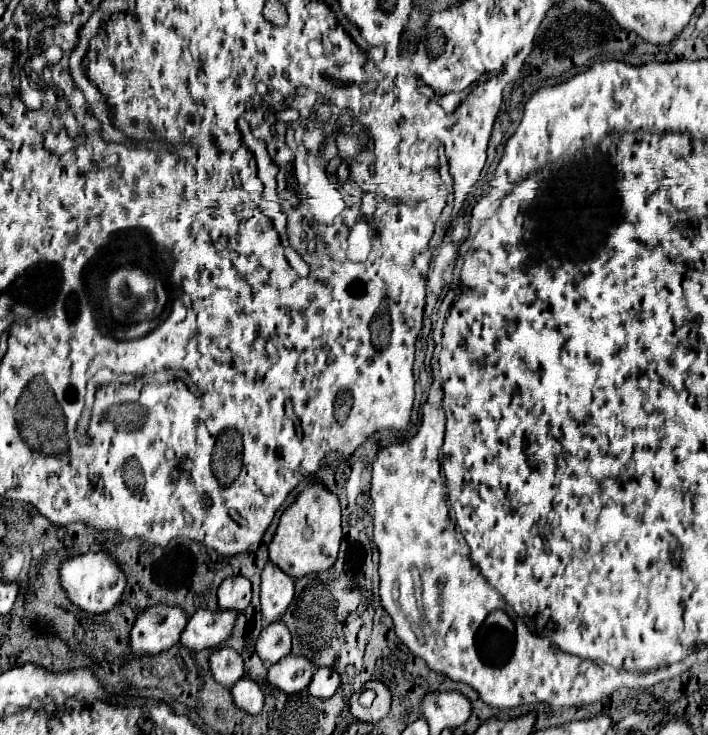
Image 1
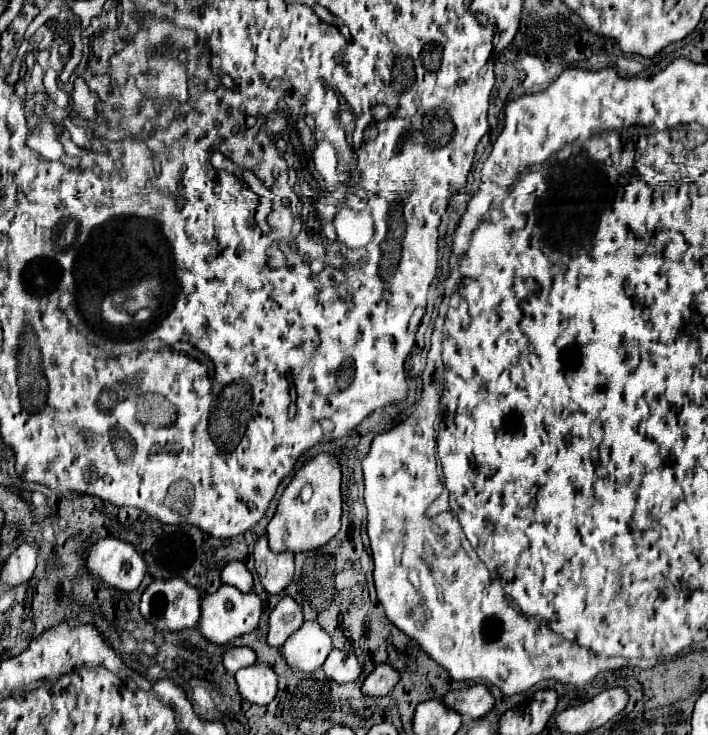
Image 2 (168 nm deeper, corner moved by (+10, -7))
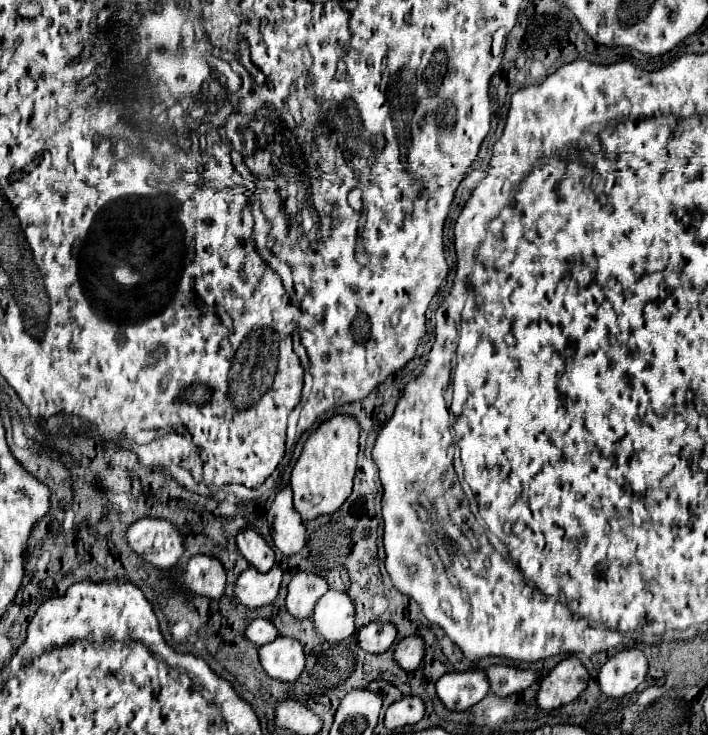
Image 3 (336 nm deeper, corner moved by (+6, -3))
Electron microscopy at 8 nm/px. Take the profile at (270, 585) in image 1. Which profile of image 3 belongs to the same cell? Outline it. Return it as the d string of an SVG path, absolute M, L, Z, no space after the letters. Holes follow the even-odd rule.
M284 487L276 495L272 507L268 509L268 517L272 525L272 545L280 549L286 559L298 555L306 545L306 527L302 527L298 515L294 515L290 487Z

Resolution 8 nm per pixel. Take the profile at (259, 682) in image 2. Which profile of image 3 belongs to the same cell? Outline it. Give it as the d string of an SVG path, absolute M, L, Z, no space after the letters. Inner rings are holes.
M274 639L258 649L258 659L266 675L282 683L294 683L304 669L302 645L294 639Z

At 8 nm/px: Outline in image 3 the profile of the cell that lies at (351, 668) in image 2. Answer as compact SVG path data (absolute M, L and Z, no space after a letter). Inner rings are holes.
M374 621L374 623L358 629L356 643L364 653L380 655L392 647L394 637L396 637L396 629L392 623L376 623Z

